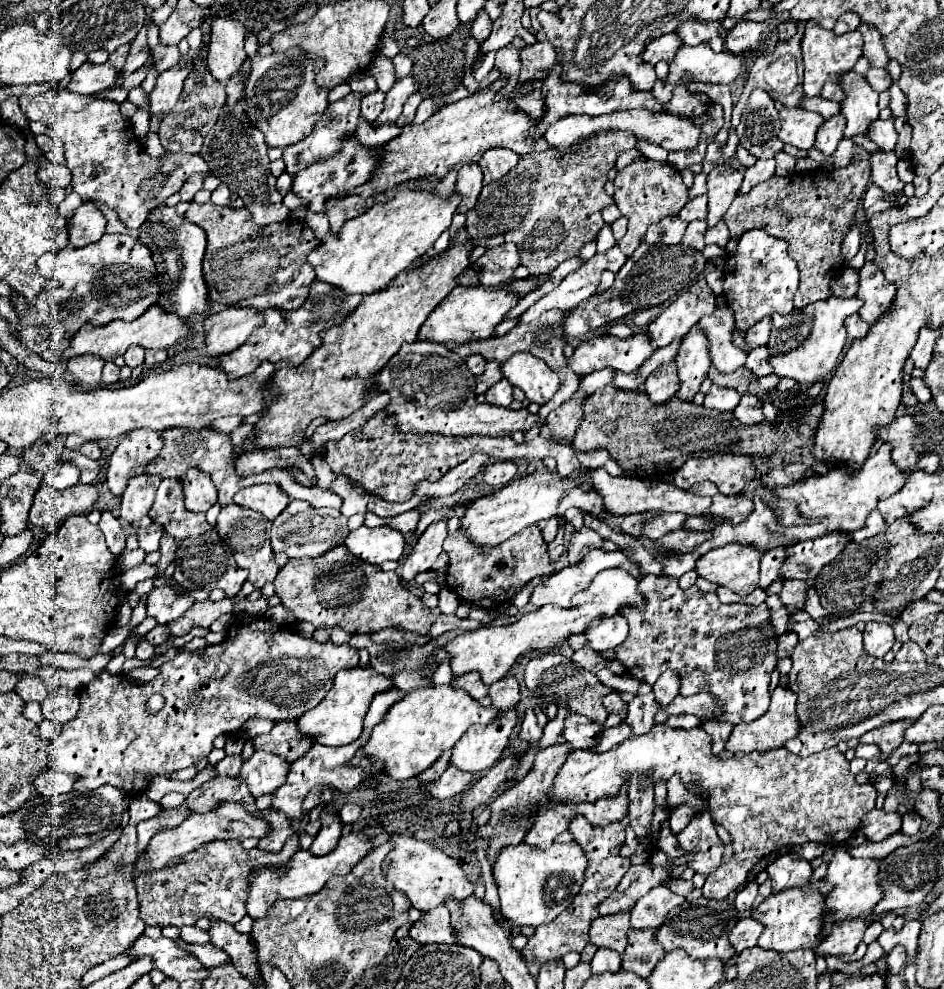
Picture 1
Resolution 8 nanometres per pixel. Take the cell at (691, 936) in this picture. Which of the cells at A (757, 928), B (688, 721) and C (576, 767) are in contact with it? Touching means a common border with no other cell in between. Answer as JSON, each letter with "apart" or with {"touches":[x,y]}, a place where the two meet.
{"A":{"touches":[730,933]},"B":"apart","C":{"touches":[713,898]}}

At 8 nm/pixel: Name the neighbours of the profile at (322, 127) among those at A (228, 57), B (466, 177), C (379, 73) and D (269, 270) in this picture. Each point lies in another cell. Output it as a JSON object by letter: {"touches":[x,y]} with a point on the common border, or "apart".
{"A":"apart","B":"apart","C":"apart","D":"apart"}

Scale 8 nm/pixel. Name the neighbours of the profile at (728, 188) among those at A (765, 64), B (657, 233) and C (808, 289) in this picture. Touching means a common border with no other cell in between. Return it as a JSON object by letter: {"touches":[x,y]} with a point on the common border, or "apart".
{"A":"apart","B":"apart","C":{"touches":[729,206]}}

